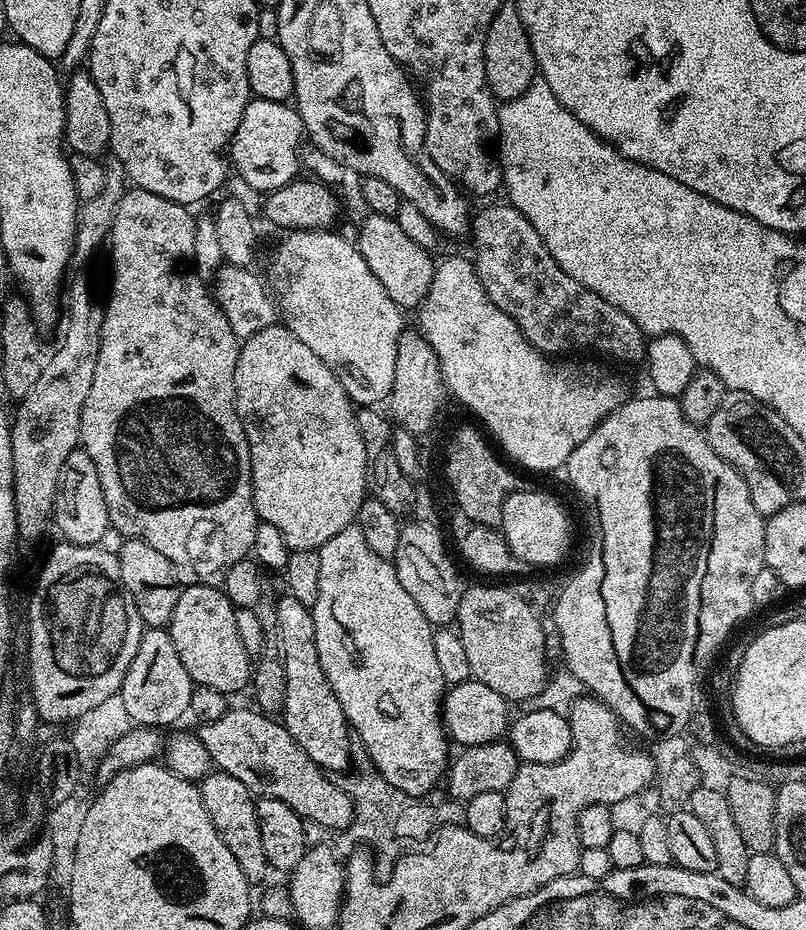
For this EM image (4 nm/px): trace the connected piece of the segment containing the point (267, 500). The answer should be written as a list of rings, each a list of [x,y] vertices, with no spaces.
[[[275,322],[268,329],[260,330],[241,343],[238,366],[236,367],[236,409],[240,415],[242,426],[246,430],[246,438],[250,446],[252,497],[257,517],[263,523],[282,530],[288,549],[293,552],[298,550],[315,552],[326,542],[330,542],[330,538],[334,538],[334,534],[339,534],[341,530],[346,530],[346,526],[357,523],[360,507],[364,504],[366,493],[369,491],[366,442],[362,442],[362,434],[358,430],[357,409],[346,394],[340,379],[332,373],[332,368],[326,366],[326,362],[322,362],[322,358],[318,358],[318,354],[314,354],[314,350],[310,350],[310,346],[305,346],[291,330],[284,327],[283,323]]]

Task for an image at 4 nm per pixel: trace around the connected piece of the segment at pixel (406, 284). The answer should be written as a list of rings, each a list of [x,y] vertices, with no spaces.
[[[365,215],[360,224],[360,240],[358,247],[362,258],[366,258],[366,266],[378,282],[382,282],[382,290],[386,290],[388,297],[402,310],[419,309],[420,303],[432,285],[436,273],[436,264],[432,260],[433,253],[429,249],[410,242],[402,226],[391,216]]]

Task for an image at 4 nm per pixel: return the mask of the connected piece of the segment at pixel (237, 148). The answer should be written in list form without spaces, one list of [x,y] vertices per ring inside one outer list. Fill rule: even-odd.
[[[249,99],[246,110],[238,122],[238,130],[232,135],[230,160],[234,172],[241,176],[260,194],[267,194],[297,179],[302,168],[302,143],[304,124],[291,103],[283,100]]]

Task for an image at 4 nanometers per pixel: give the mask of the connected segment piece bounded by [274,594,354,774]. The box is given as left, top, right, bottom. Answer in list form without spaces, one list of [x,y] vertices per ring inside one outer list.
[[[284,594],[279,601],[275,601],[276,621],[278,622],[278,634],[280,635],[280,657],[284,659],[286,666],[286,702],[282,713],[282,723],[288,733],[292,735],[292,740],[306,750],[306,754],[329,774],[344,772],[350,768],[350,761],[353,759],[352,744],[354,748],[354,736],[348,727],[348,720],[344,717],[342,706],[338,706],[338,698],[322,670],[322,662],[318,662],[318,646],[316,645],[316,635],[314,634],[314,618],[312,609],[302,606],[298,598],[291,594]]]

